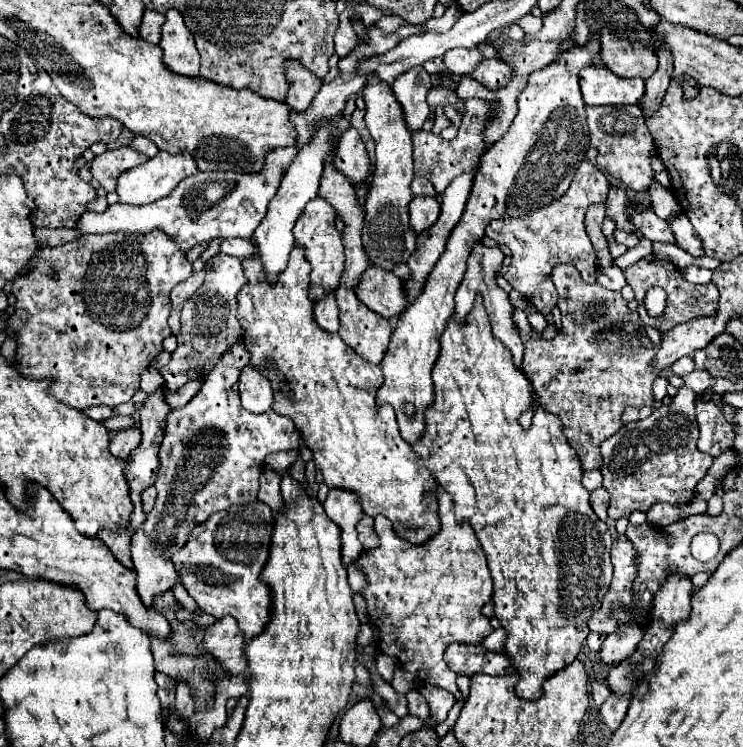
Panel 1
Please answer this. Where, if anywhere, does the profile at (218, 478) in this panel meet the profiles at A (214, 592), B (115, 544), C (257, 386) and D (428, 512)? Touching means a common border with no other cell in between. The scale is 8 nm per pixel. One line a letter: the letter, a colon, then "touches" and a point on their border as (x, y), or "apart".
A: touches (193, 528)
B: touches (129, 552)
C: touches (248, 410)
D: touches (291, 420)

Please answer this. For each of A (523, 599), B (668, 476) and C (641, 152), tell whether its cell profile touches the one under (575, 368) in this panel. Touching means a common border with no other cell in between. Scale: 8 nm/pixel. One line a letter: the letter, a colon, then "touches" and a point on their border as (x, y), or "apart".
A: touches (556, 417)
B: touches (602, 442)
C: apart

